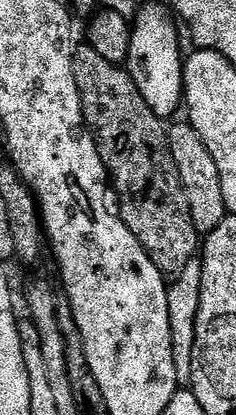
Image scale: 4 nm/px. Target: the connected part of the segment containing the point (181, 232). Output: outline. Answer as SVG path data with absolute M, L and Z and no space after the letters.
M87 44L78 45L72 51L72 67L74 80L78 84L78 92L82 100L84 121L96 139L96 147L108 169L111 185L120 207L120 218L130 228L130 232L142 244L144 251L161 274L175 276L180 274L197 257L202 246L202 235L194 228L194 216L190 216L190 200L186 200L186 188L180 179L178 168L174 164L174 156L168 147L168 136L165 123L142 100L142 92L138 92L138 84L130 77L123 65L105 60L98 56L94 48Z

